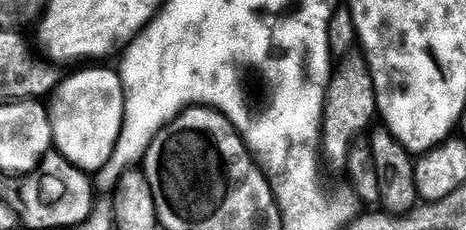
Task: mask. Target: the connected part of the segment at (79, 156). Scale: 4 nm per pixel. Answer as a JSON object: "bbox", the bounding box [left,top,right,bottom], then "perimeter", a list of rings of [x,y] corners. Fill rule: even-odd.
{"bbox":[47,67,124,175],"perimeter":[[[84,67],[81,73],[68,77],[56,89],[52,101],[47,106],[48,115],[70,113],[72,109],[82,109],[74,115],[84,115],[78,119],[80,127],[74,127],[74,145],[54,145],[55,152],[61,153],[72,165],[83,169],[85,173],[94,175],[107,163],[114,147],[118,143],[118,135],[124,126],[124,85],[120,82],[120,74],[115,68],[96,69],[100,67]],[[90,103],[90,111],[86,105]]]}

